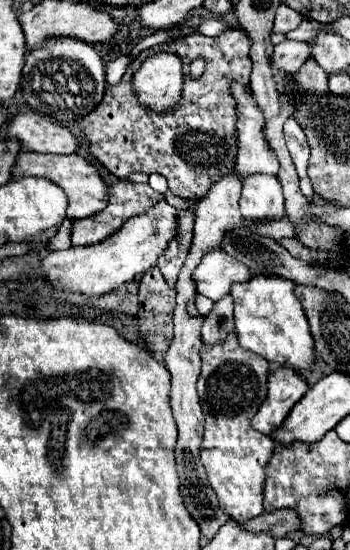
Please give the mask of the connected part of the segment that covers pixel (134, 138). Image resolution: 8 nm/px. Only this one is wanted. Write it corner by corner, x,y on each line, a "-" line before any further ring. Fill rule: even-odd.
225,30
213,38
203,36
199,32
193,32
185,38
179,38
175,42
167,42
167,44
159,44
153,46
145,52
141,52
139,58
135,58
119,84
115,86
107,86
103,100
99,102
99,106
89,112
83,120
81,120
81,128
83,134
89,140
89,150
91,154
117,178
129,178
133,172
145,172
145,174
163,174
169,182
169,190
179,196
179,198
191,198
191,200
199,200
207,194
209,186
217,180
221,180
233,166
235,166
235,156
237,156
237,138
235,138
235,120
237,120
237,110
235,110
235,100
229,94
229,82
237,80
237,82
245,82
249,84
249,74
251,74
251,60
249,60
249,38
243,30
-
159,52
173,52
175,56
181,58
183,62
183,92
181,92
181,102
177,104
177,110
173,110
173,114
153,114
153,110
145,110
145,106
141,106
135,98
135,90
133,90
133,74
141,68
141,64
149,58
149,54
159,54
-
195,58
205,58
207,60
207,70
199,80
191,80
187,70
191,60

